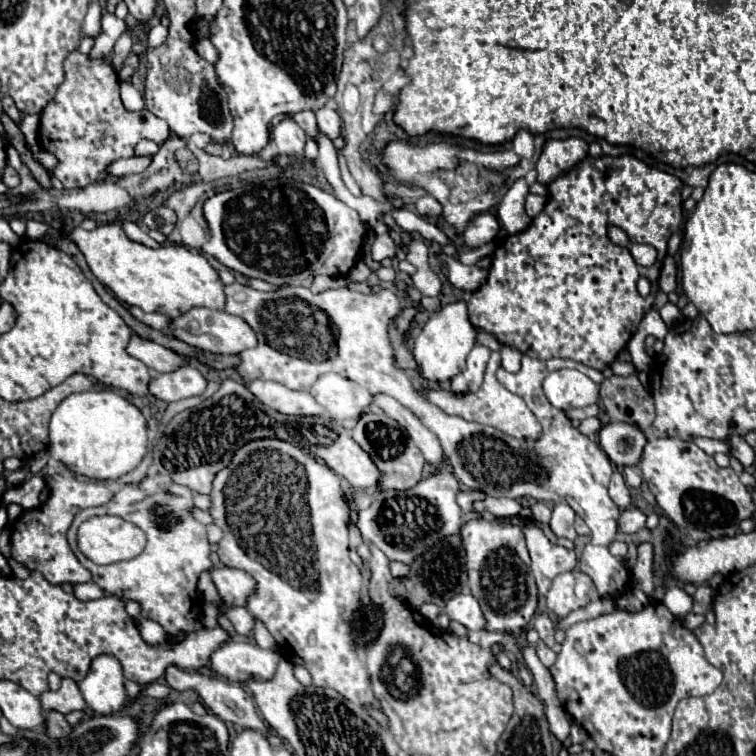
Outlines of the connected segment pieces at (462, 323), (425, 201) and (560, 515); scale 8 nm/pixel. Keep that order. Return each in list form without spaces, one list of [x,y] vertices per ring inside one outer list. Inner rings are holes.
[[[456,300],[442,306],[438,312],[430,316],[426,326],[414,340],[412,352],[414,352],[414,358],[418,362],[422,376],[428,380],[446,382],[454,378],[456,374],[460,374],[460,370],[464,370],[466,366],[468,352],[472,350],[472,346],[476,346],[476,338],[478,338],[478,332],[468,320],[468,308],[464,300]]]
[[[432,196],[419,198],[415,206],[418,214],[422,216],[427,216],[428,218],[440,218],[440,216],[442,216],[442,206],[440,206],[440,202],[436,202],[436,198],[432,198]]]
[[[556,504],[552,510],[552,520],[550,520],[550,528],[558,538],[568,538],[568,540],[576,540],[576,532],[572,528],[574,522],[574,510],[568,504]]]

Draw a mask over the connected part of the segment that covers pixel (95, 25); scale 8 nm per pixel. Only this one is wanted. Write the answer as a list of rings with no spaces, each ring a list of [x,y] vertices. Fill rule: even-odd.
[[[92,2],[90,6],[88,6],[88,12],[86,12],[86,18],[84,18],[84,22],[82,22],[82,32],[86,34],[86,36],[98,36],[98,32],[100,32],[100,4],[96,4],[96,2]]]

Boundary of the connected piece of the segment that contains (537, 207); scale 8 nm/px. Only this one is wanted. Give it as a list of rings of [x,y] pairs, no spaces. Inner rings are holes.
[[[528,194],[528,198],[526,198],[526,214],[530,216],[530,218],[534,218],[536,214],[540,214],[540,210],[544,208],[544,204],[546,204],[546,198],[544,196],[536,196],[536,194]]]

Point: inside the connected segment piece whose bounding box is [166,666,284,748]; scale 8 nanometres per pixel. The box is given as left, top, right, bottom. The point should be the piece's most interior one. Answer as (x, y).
(228, 700)

